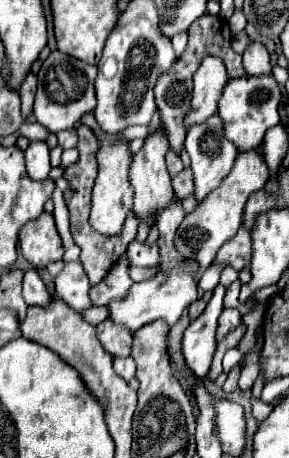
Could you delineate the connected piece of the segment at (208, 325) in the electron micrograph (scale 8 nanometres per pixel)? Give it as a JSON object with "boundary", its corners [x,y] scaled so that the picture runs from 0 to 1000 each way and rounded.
{"boundary":[[[751,620],[709,681],[682,699],[668,699],[633,729],[633,777],[682,825],[709,825],[737,790],[737,773],[751,760],[744,721],[758,686],[772,677],[772,646],[779,629]]]}

